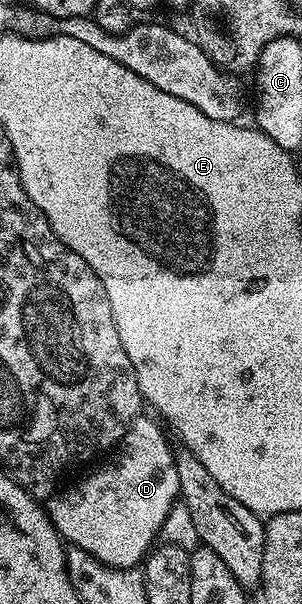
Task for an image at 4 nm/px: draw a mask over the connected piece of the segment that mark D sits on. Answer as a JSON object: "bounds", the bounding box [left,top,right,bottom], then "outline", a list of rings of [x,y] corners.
{"bounds":[46,417,180,568],"outline":[[[138,417],[128,427],[127,433],[111,456],[113,459],[105,467],[98,468],[93,475],[86,476],[81,483],[76,483],[73,487],[65,486],[57,490],[56,494],[46,500],[50,521],[65,544],[86,549],[90,557],[107,567],[139,568],[157,542],[162,525],[172,506],[178,502],[180,494],[174,447],[168,444],[168,439],[164,436],[165,428],[155,418],[144,418]]]}

